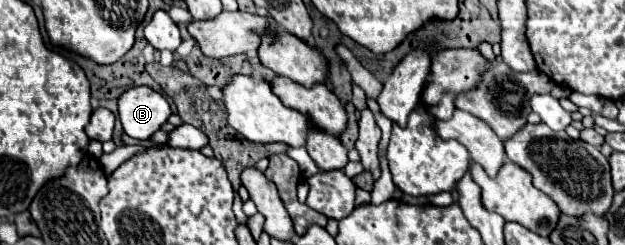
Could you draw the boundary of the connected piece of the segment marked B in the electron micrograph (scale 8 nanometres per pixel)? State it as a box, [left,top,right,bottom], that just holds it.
[118,87,172,141]

